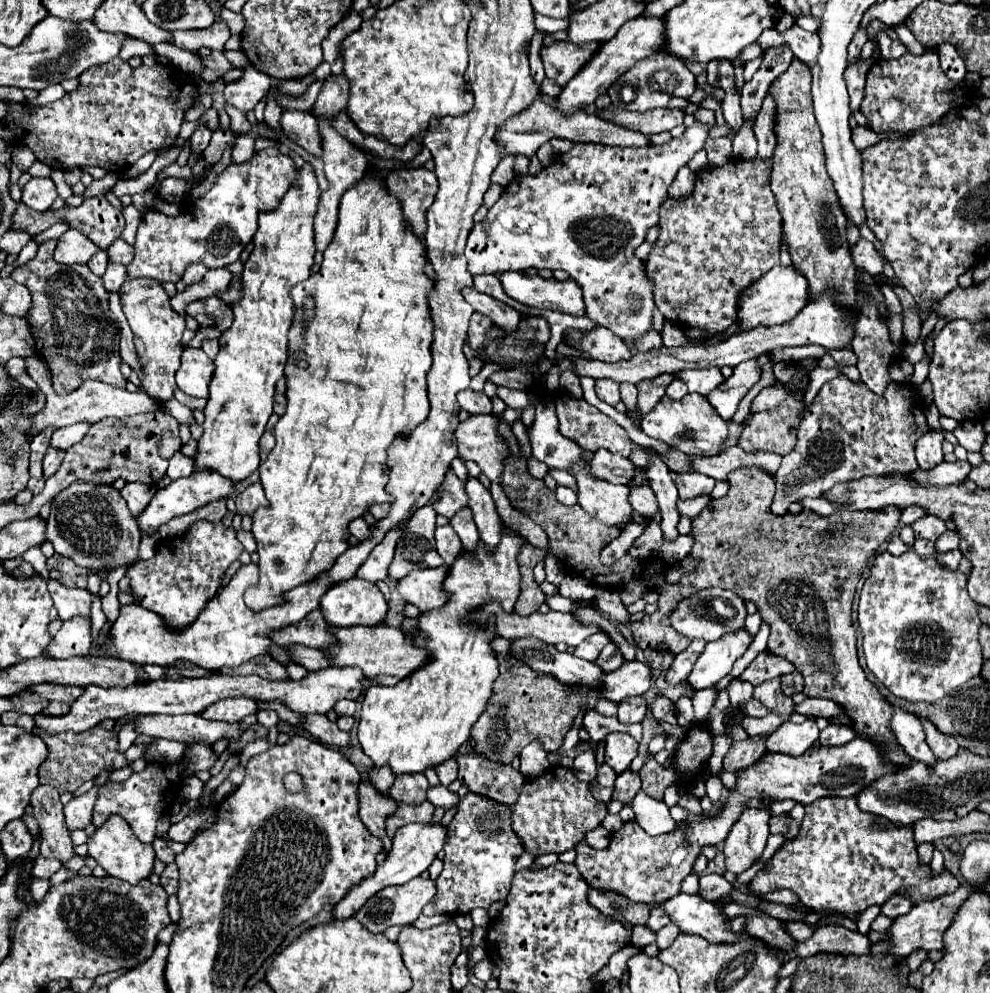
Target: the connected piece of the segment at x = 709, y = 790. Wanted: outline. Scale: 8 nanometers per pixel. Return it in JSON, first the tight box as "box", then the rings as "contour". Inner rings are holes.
{"box":[705,775,724,804],"contour":[[[711,775],[705,782],[706,793],[714,804],[719,802],[721,790],[724,788],[722,781],[718,778],[717,776]]]}

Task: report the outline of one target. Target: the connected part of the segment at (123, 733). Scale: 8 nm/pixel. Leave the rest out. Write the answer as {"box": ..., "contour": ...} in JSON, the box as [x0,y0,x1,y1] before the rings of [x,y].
{"box":[118,723,138,752],"contour":[[[125,723],[121,726],[121,730],[118,733],[118,743],[121,752],[125,752],[130,746],[133,745],[138,733],[134,730],[131,723]]]}

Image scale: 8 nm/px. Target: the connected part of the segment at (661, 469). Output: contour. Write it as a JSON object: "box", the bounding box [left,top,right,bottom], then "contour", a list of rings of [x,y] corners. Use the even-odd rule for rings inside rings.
{"box":[632,444,680,542],"contour":[[[632,444],[632,450],[644,450],[648,454],[646,476],[648,476],[648,484],[654,490],[654,494],[658,498],[658,504],[660,504],[660,514],[662,514],[660,526],[662,526],[662,532],[664,532],[664,540],[674,542],[680,536],[680,532],[676,528],[676,524],[680,520],[680,514],[678,514],[678,508],[676,508],[678,490],[676,490],[674,480],[670,478],[668,466],[664,464],[662,456],[652,448]]]}

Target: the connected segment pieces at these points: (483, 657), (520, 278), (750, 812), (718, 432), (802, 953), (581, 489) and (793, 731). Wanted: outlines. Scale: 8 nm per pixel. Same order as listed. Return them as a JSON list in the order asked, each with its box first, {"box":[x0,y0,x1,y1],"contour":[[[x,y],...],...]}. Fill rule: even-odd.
[{"box":[358,522,528,776],"contour":[[[502,522],[502,538],[498,546],[488,552],[484,542],[478,542],[478,548],[474,552],[462,550],[458,558],[450,564],[448,574],[444,578],[444,590],[450,594],[450,600],[432,612],[424,612],[418,616],[418,630],[406,632],[406,636],[412,640],[416,648],[422,648],[428,652],[428,662],[422,664],[414,674],[406,676],[402,682],[398,682],[394,688],[384,686],[372,686],[366,690],[362,700],[362,718],[358,724],[358,740],[364,748],[364,752],[372,758],[374,766],[392,766],[394,774],[400,776],[404,772],[424,772],[428,766],[436,766],[448,758],[452,758],[458,748],[470,738],[470,730],[474,722],[480,718],[482,710],[488,706],[488,700],[492,696],[492,686],[498,680],[498,652],[492,650],[492,640],[498,636],[492,616],[484,626],[470,622],[470,614],[478,610],[482,604],[498,602],[504,612],[512,614],[514,604],[520,596],[520,568],[518,568],[518,554],[522,552],[524,544],[528,540],[518,532],[512,530],[506,522]]]},{"box":[500,272,586,316],"contour":[[[504,272],[500,274],[504,292],[532,308],[546,308],[556,312],[566,312],[574,316],[586,314],[586,304],[582,298],[582,286],[574,280],[556,280],[528,276],[524,272]]]},{"box":[724,800,770,874],"contour":[[[762,800],[762,808],[746,808],[738,822],[732,826],[724,846],[726,868],[730,872],[740,874],[754,864],[754,858],[760,858],[770,834],[770,806],[770,800]]]},{"box":[642,394,730,456],"contour":[[[686,394],[682,400],[670,400],[664,396],[658,406],[646,414],[646,418],[642,418],[642,430],[648,436],[664,440],[668,446],[690,456],[716,456],[730,434],[728,424],[730,420],[722,418],[702,394]]]},{"box":[786,926,870,962],"contour":[[[842,926],[816,928],[812,938],[798,944],[794,954],[786,954],[786,962],[792,958],[808,958],[816,952],[838,952],[838,954],[866,954],[870,940],[858,930],[848,930]]]},{"box":[572,470,634,530],"contour":[[[572,470],[578,482],[578,504],[594,520],[624,530],[634,522],[632,504],[628,500],[630,488],[624,484],[610,484],[590,478],[586,470]]]},{"box":[766,718,818,756],"contour":[[[808,718],[802,724],[784,722],[776,732],[772,732],[766,740],[766,750],[780,752],[788,756],[802,756],[810,746],[818,740],[818,726],[812,718]]]}]

